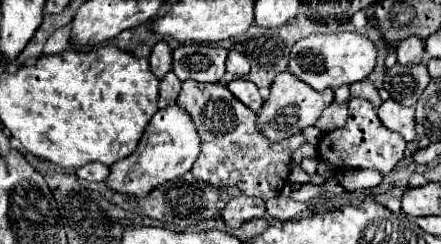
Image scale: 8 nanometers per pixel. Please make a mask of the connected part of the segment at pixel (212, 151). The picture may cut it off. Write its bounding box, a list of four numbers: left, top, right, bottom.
[177,79,305,201]

